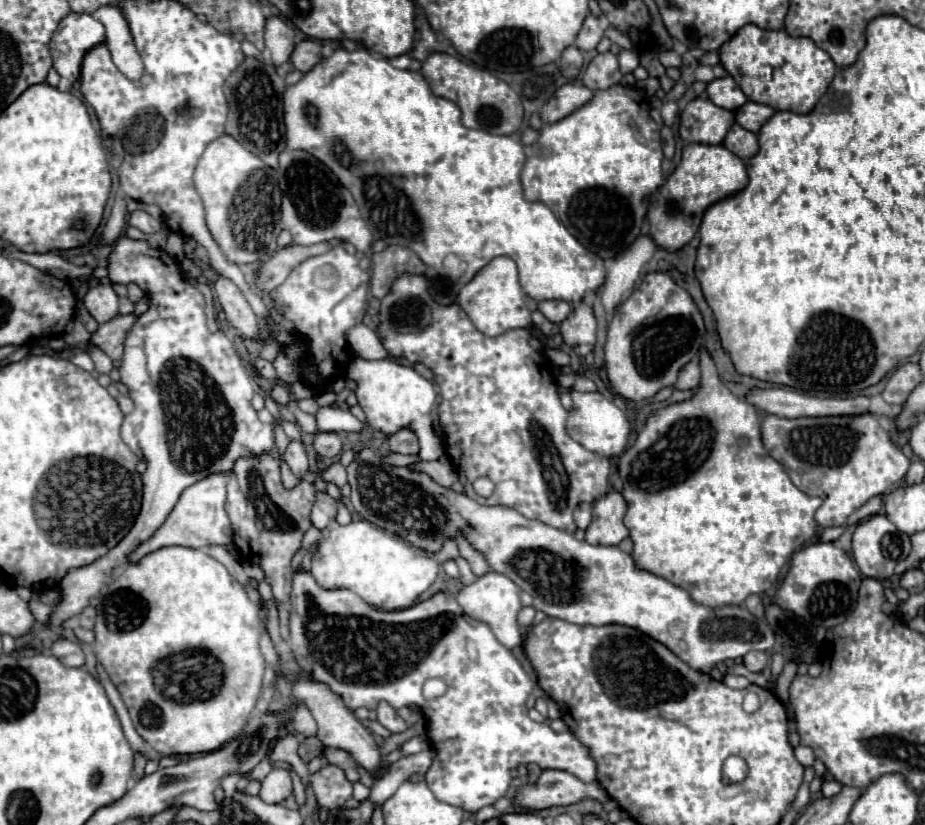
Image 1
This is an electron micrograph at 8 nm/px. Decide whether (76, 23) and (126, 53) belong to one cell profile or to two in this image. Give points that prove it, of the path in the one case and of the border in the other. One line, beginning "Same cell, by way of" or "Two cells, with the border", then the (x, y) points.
Two cells, with the border (91, 15), (93, 16), (93, 18), (95, 18), (95, 20), (98, 20), (105, 27), (106, 38), (104, 43)

